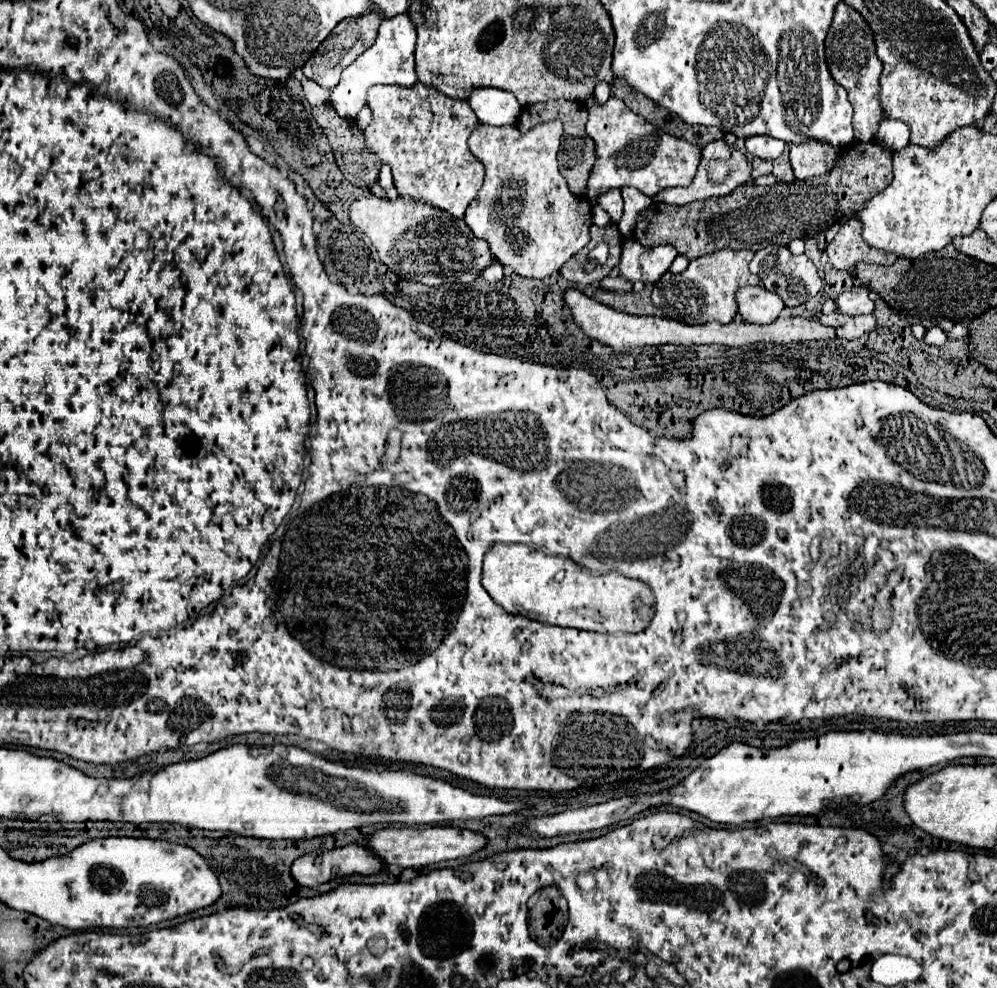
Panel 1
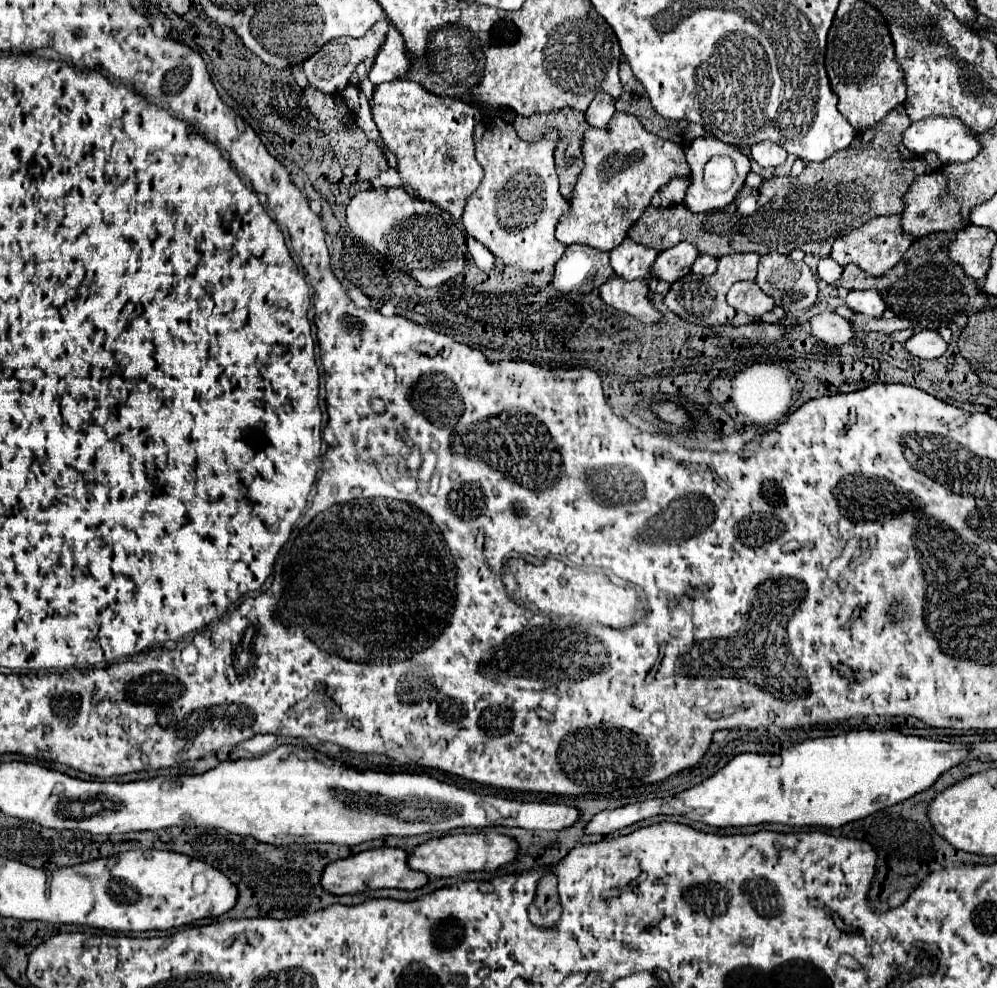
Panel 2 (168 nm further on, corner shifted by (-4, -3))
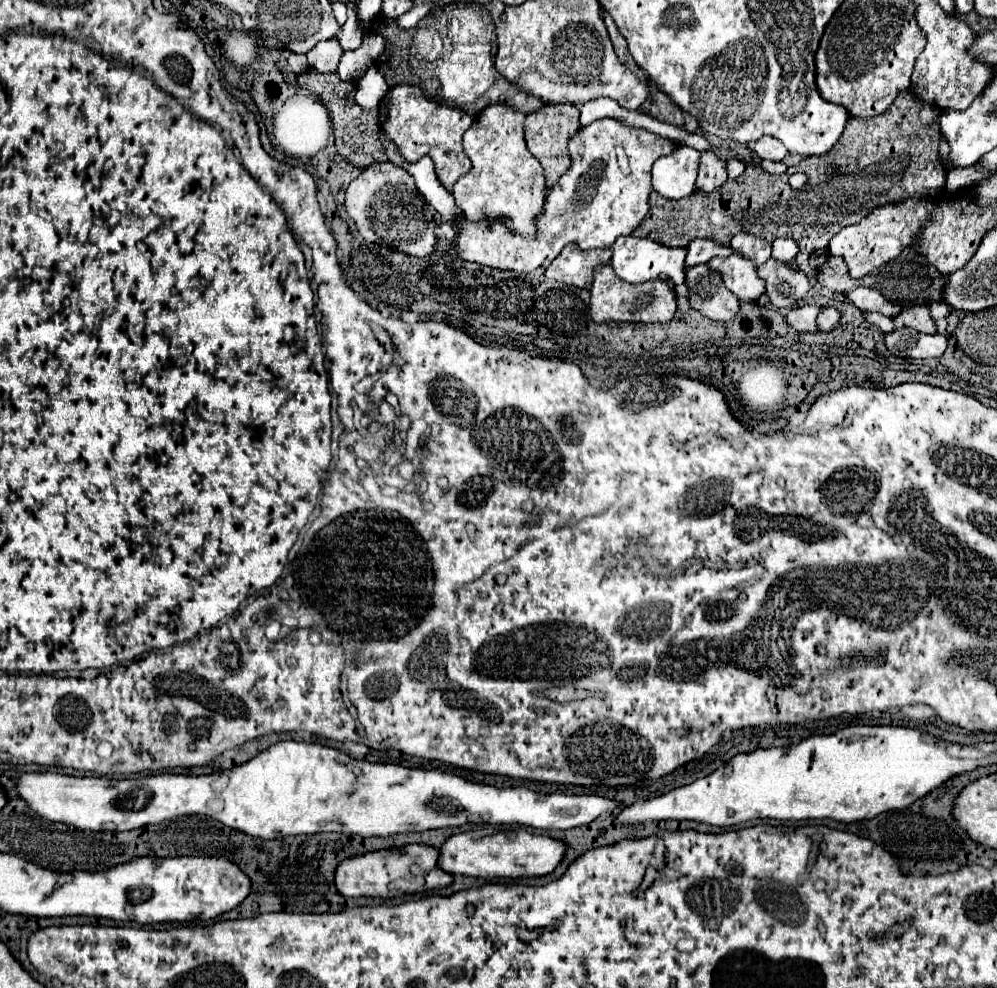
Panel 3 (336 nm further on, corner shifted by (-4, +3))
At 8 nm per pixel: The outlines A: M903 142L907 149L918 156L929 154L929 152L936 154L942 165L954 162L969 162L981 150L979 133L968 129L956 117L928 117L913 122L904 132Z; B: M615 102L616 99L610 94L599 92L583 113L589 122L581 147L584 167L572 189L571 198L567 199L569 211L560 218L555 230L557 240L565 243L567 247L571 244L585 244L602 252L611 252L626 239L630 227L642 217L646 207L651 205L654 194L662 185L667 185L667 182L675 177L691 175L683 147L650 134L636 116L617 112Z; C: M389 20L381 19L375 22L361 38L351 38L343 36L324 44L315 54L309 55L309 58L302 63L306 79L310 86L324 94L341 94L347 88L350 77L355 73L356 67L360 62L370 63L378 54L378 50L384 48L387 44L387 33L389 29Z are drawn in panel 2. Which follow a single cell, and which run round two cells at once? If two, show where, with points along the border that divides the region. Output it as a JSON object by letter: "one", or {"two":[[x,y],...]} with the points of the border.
{"A":"one","B":{"two":[[616,110],[603,126],[589,127]]},"C":"one"}

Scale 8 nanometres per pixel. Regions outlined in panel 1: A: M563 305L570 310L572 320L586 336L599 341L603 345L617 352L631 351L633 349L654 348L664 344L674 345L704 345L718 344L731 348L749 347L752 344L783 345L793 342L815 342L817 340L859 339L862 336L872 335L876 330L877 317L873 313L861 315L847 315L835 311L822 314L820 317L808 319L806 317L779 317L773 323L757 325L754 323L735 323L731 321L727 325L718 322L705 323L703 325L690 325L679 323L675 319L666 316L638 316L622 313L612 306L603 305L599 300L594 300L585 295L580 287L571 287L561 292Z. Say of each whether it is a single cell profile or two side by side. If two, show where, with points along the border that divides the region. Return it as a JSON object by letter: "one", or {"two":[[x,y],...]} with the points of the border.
{"A":{"two":[[816,318],[824,325],[830,326],[835,331],[837,337]]}}

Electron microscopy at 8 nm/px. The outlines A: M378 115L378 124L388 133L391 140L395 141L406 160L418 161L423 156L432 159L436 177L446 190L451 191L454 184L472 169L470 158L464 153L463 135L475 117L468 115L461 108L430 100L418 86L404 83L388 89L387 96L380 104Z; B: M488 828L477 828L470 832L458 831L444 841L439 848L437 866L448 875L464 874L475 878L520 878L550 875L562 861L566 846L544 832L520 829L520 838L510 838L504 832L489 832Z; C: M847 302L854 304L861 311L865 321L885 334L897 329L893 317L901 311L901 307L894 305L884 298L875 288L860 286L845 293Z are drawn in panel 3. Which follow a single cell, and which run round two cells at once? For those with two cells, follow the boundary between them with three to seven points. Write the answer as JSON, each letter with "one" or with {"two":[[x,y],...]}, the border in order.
{"A":"one","B":"one","C":{"two":[[861,311],[879,311],[892,318]]}}

